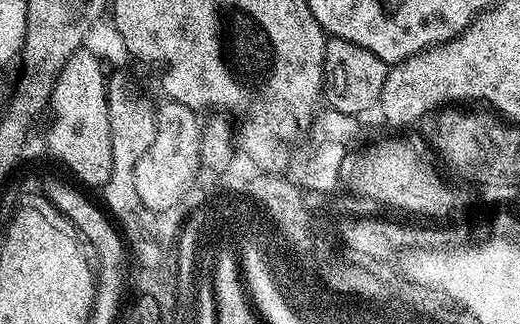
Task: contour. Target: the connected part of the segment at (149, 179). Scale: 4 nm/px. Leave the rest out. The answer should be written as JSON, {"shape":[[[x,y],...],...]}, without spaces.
{"shape":[[[164,102],[165,105],[158,106],[156,115],[156,131],[151,146],[143,158],[137,161],[135,169],[135,187],[139,193],[140,201],[144,203],[146,210],[159,213],[159,202],[166,207],[172,204],[172,196],[177,191],[175,179],[196,182],[199,171],[189,171],[193,168],[191,163],[201,163],[193,161],[193,157],[200,157],[195,152],[195,140],[200,137],[200,124],[195,119],[195,111],[185,104],[177,102]]]}

